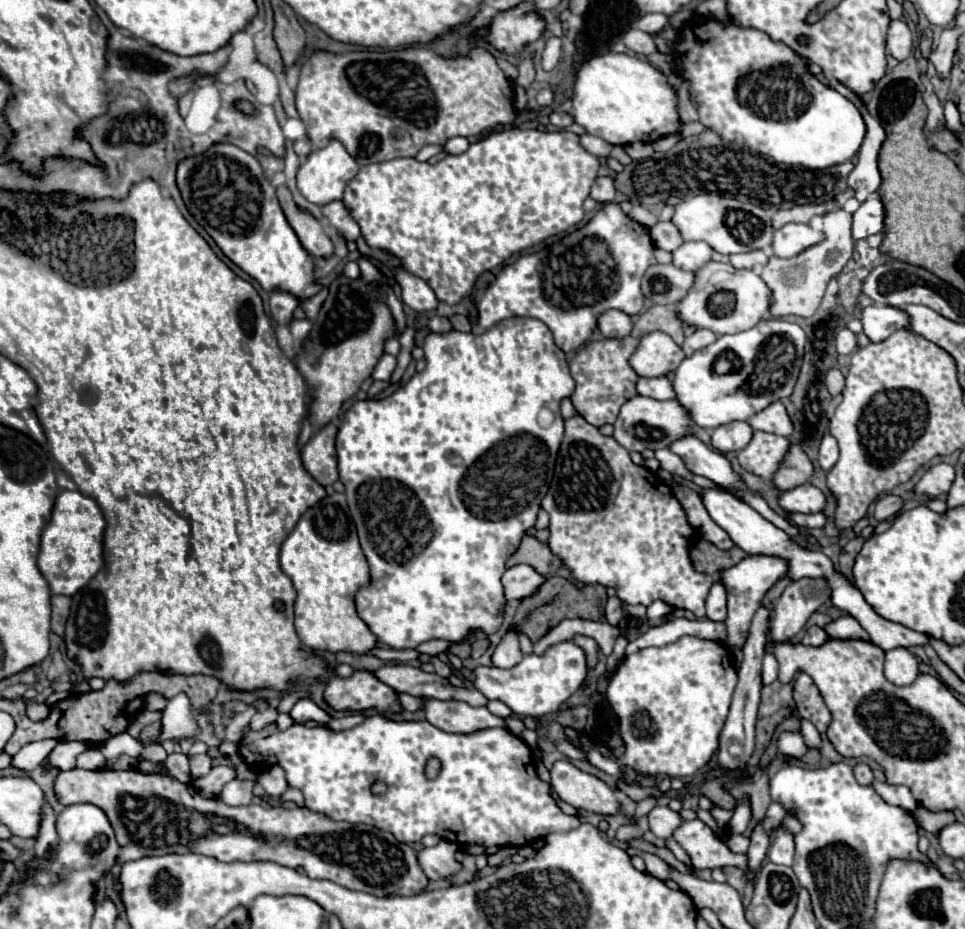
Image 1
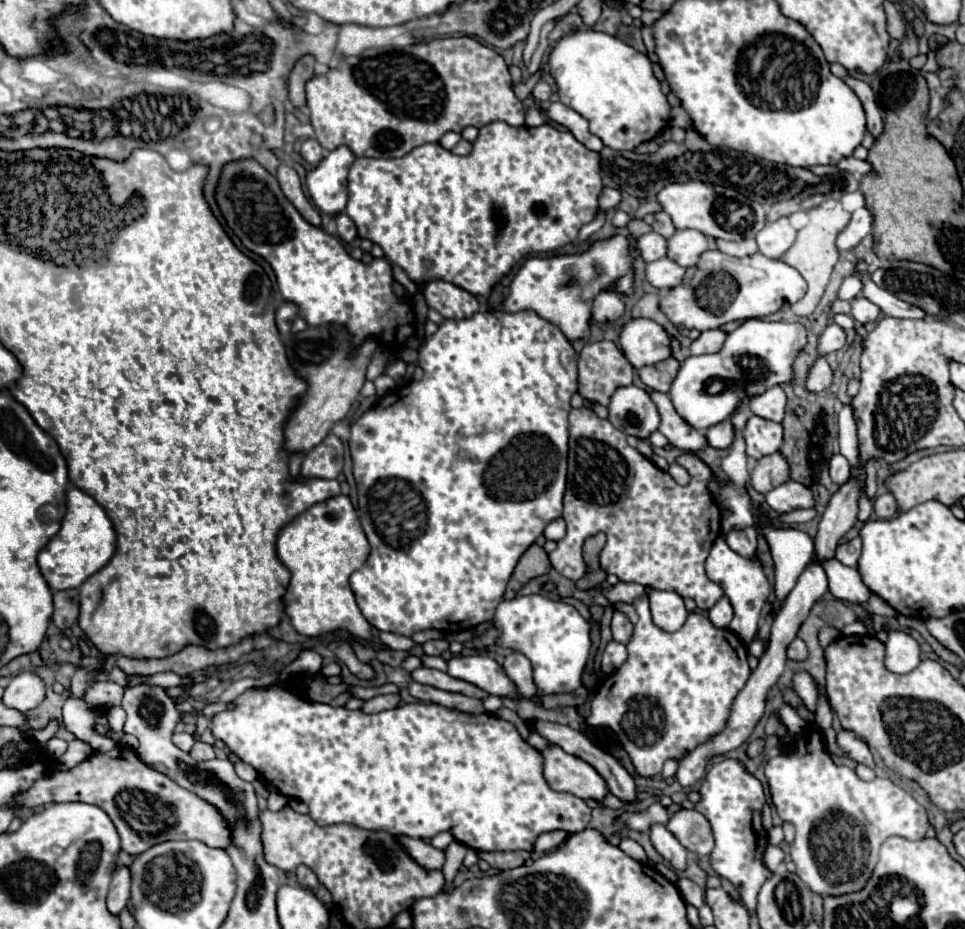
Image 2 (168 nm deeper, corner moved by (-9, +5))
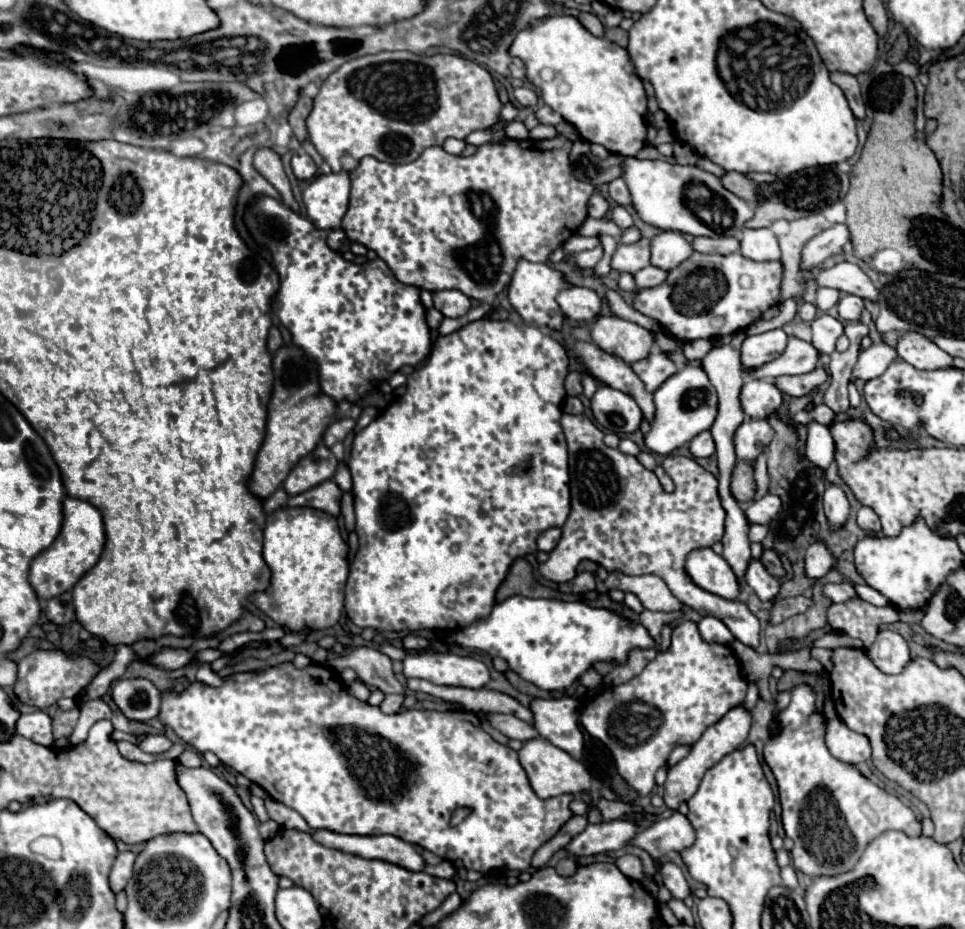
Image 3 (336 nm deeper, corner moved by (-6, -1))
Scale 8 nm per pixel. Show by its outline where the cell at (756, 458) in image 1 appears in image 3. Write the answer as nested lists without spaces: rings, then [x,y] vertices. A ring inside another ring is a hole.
[[[744,420],[734,432],[734,450],[740,460],[754,460],[772,440],[772,428],[766,420]]]

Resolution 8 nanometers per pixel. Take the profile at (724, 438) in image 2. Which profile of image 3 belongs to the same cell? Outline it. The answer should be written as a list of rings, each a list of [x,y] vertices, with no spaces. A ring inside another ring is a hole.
[[[700,432],[696,438],[690,440],[690,452],[694,458],[708,458],[714,454],[714,444],[710,432]]]

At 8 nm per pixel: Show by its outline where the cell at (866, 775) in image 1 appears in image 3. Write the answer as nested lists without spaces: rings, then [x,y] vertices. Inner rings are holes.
[[[840,718],[828,722],[826,732],[826,746],[830,754],[842,762],[858,764],[870,758],[870,742],[864,734],[850,730]],[[836,734],[836,736],[834,736]]]

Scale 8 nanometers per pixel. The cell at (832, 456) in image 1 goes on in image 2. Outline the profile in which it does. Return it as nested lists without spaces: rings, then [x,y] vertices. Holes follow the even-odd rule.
[[[833,454],[829,460],[829,474],[833,478],[833,482],[843,484],[847,482],[847,478],[851,476],[851,466],[847,462],[847,458],[843,454]]]

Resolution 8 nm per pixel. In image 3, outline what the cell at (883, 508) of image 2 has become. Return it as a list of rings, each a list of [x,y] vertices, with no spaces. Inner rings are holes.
[[[862,506],[862,508],[858,510],[856,522],[858,522],[858,526],[860,526],[864,532],[874,532],[874,534],[880,532],[880,520],[878,520],[876,512],[872,512],[872,508],[868,508],[868,506]]]

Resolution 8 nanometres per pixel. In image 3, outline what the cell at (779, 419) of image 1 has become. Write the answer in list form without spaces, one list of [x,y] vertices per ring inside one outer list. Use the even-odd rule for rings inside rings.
[[[746,380],[740,390],[742,410],[750,418],[766,418],[782,404],[782,392],[764,380]]]

